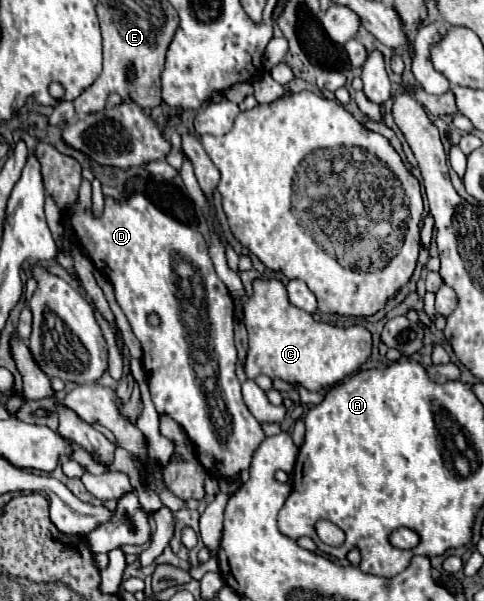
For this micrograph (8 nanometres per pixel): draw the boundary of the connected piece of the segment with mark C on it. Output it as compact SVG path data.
M279 280L253 282L253 296L245 302L245 328L249 332L245 374L251 380L265 374L271 380L301 382L307 390L321 392L355 374L371 356L371 332L365 326L337 328L315 322L311 314L289 302Z

